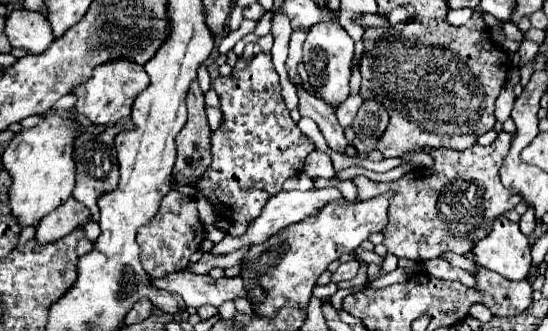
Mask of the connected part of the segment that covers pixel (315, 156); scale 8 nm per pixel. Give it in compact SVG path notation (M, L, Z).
M313 150L305 160L305 170L309 178L335 178L335 170L331 164L331 158L325 152Z

